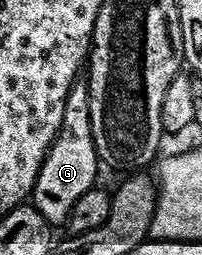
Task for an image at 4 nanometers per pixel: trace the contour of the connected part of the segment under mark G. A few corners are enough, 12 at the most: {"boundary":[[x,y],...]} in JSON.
{"boundary":[[89,90],[65,98],[59,132],[30,203],[66,225],[77,198],[96,187]]}

